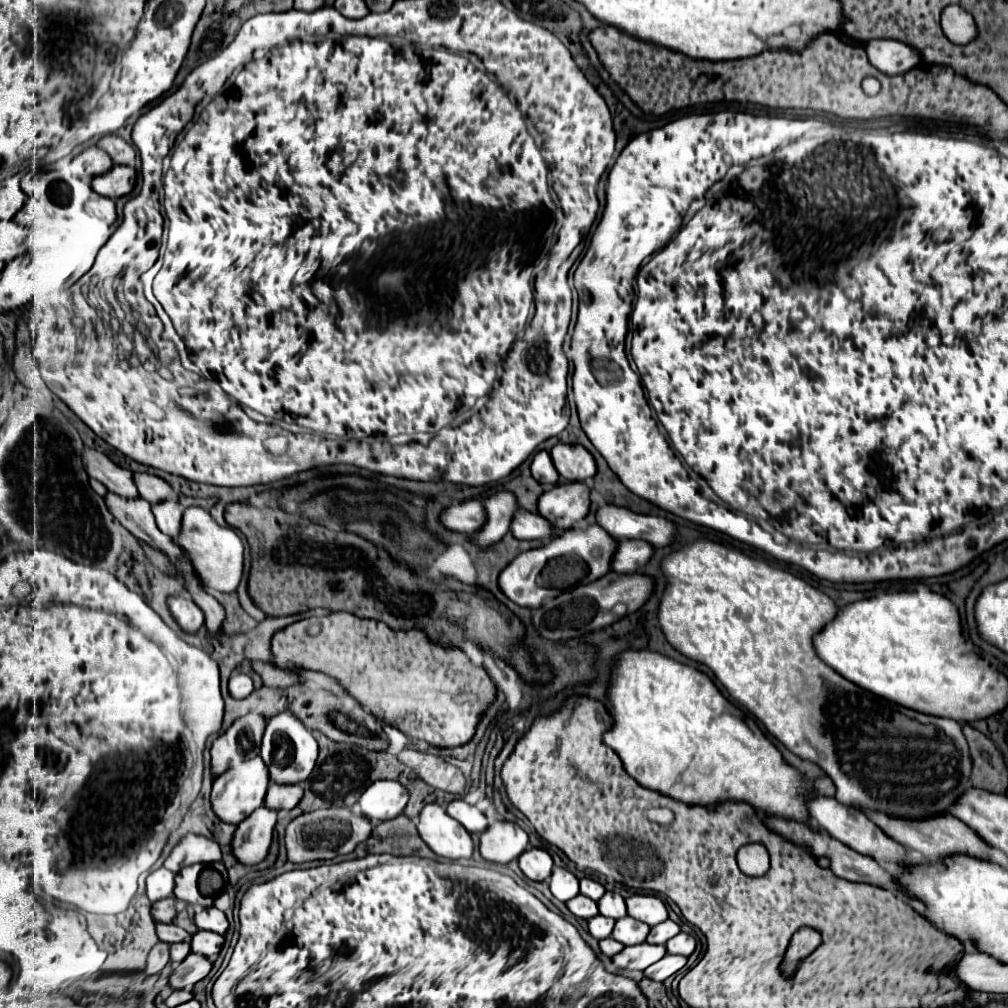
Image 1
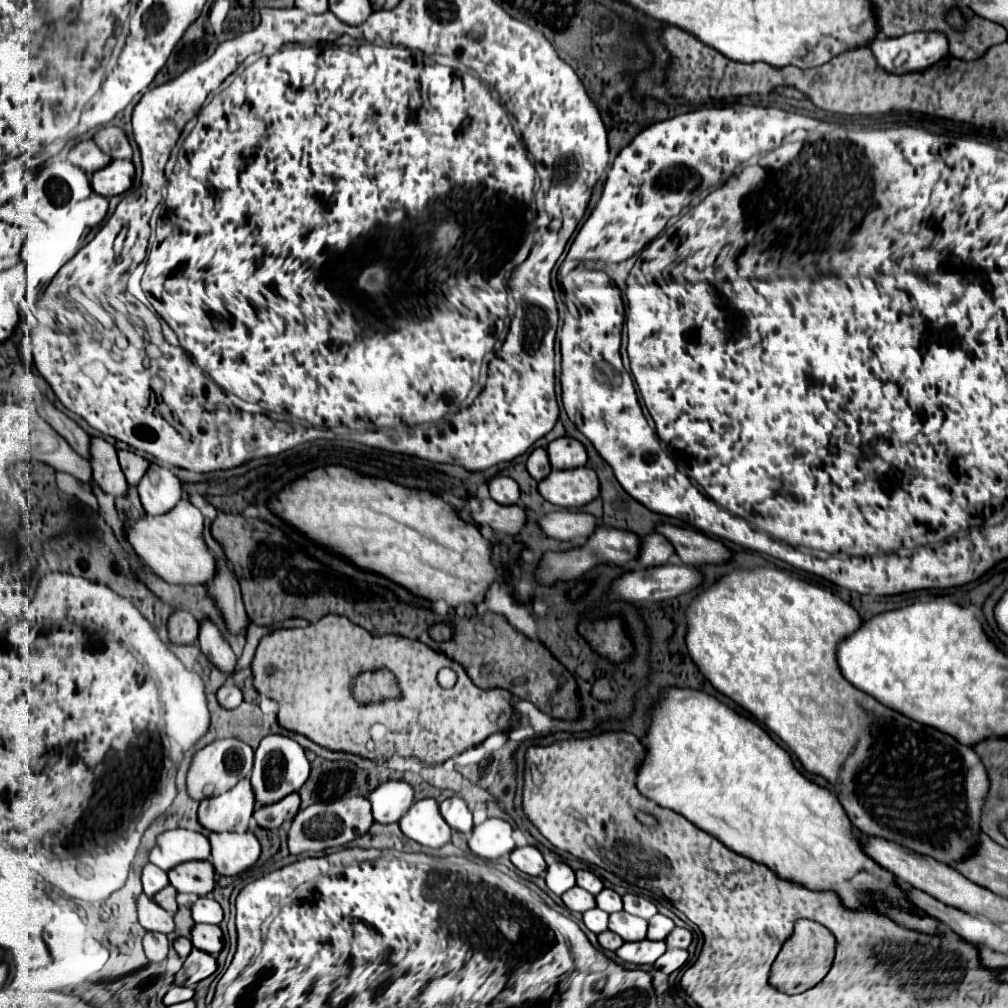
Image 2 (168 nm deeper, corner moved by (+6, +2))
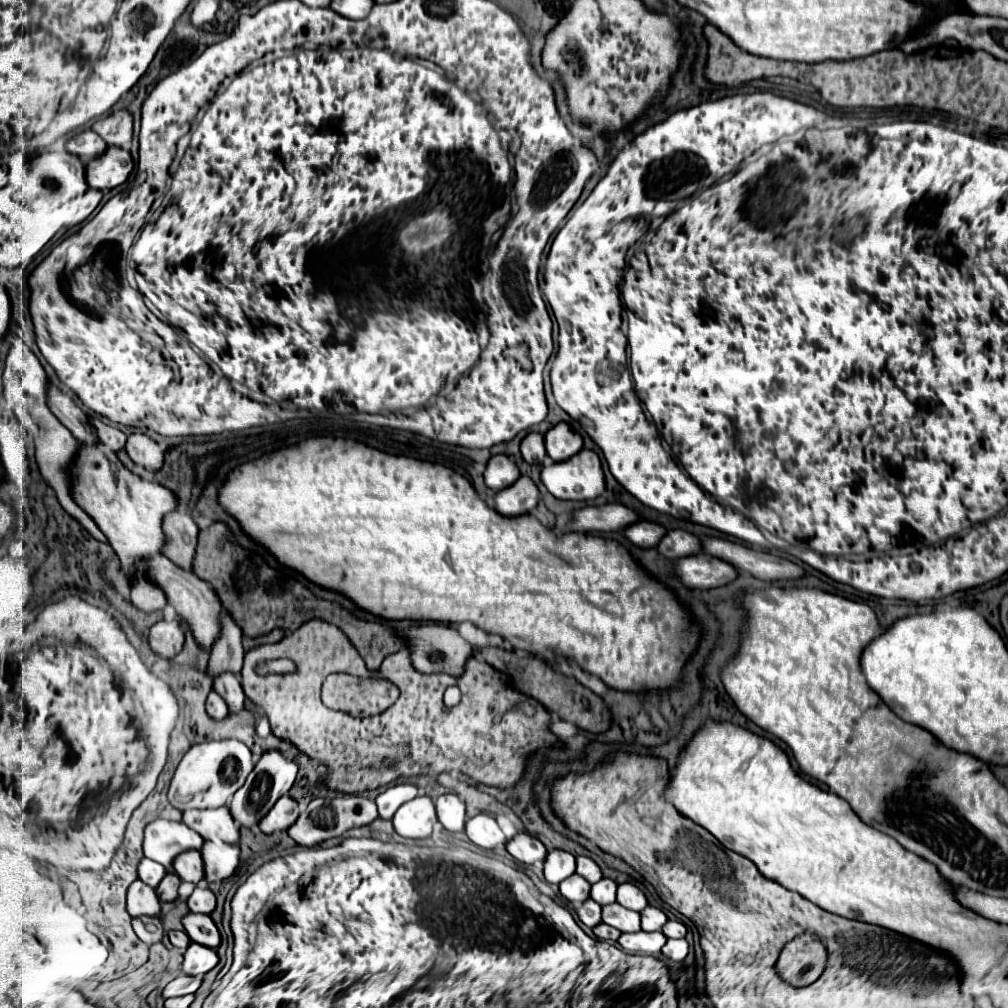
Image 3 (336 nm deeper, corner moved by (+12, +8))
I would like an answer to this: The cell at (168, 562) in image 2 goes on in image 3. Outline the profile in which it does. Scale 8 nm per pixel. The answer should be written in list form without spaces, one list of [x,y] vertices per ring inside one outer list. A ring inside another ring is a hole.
[[[99,443],[99,447],[81,445],[73,473],[73,497],[79,507],[83,507],[93,517],[97,527],[109,539],[109,545],[119,555],[121,567],[131,585],[131,601],[143,611],[163,609],[167,605],[163,589],[145,571],[137,571],[137,563],[145,561],[147,557],[163,555],[163,547],[169,541],[163,533],[163,517],[171,511],[177,511],[177,495],[157,481],[143,481],[137,475],[129,473],[121,465],[117,455],[113,451],[107,451],[103,443]]]

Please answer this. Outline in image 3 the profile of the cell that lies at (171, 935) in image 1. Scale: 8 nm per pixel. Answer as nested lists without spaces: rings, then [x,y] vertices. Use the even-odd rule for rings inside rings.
[[[133,881],[127,891],[127,911],[131,917],[159,917],[161,915],[161,903],[159,897],[151,887],[147,887],[143,881]]]

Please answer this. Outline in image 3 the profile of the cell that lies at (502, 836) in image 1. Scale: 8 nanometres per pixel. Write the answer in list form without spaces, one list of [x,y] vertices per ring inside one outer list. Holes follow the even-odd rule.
[[[479,813],[479,815],[471,817],[471,819],[467,819],[465,833],[477,847],[487,849],[487,851],[495,849],[497,845],[505,845],[507,843],[507,837],[503,835],[501,827],[487,813]]]

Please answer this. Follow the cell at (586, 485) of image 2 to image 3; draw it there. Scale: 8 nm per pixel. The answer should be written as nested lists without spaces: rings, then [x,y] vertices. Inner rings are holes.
[[[587,449],[567,461],[545,467],[541,481],[553,497],[569,501],[589,501],[605,491],[601,461],[597,453]]]

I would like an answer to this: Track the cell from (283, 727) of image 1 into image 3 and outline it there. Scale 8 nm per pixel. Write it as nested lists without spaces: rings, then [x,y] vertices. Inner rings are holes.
[[[269,749],[265,751],[259,761],[255,763],[253,771],[249,773],[245,785],[233,795],[229,807],[231,807],[231,815],[235,815],[237,823],[243,827],[249,827],[253,823],[259,823],[259,819],[263,815],[267,815],[267,811],[275,805],[275,801],[279,797],[283,797],[285,793],[289,793],[293,781],[297,777],[297,763],[289,761],[281,751],[277,749]]]

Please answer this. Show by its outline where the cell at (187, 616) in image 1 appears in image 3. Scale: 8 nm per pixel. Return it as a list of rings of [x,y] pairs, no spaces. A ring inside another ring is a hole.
[[[159,621],[149,629],[149,645],[161,657],[173,659],[181,651],[183,641],[185,635],[179,621]]]

